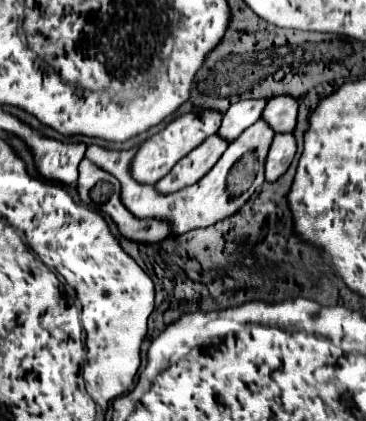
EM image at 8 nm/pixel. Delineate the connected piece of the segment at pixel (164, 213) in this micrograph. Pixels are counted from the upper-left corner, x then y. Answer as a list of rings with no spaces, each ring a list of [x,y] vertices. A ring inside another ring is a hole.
[[[258,119],[252,127],[248,127],[244,133],[240,133],[228,145],[228,149],[218,159],[218,163],[198,183],[188,185],[182,191],[176,191],[170,195],[162,195],[156,189],[156,185],[138,183],[132,177],[130,165],[132,165],[132,159],[134,159],[138,147],[114,151],[114,149],[106,149],[100,145],[90,145],[86,151],[86,157],[92,163],[96,163],[98,167],[102,167],[104,171],[118,177],[118,181],[122,183],[122,201],[124,201],[124,205],[128,205],[128,209],[132,213],[136,213],[136,217],[164,217],[166,221],[172,221],[172,235],[182,235],[182,233],[188,233],[190,229],[208,227],[212,223],[236,213],[248,201],[248,197],[254,193],[254,189],[264,183],[264,163],[266,163],[266,155],[268,155],[274,135],[276,135],[274,129],[264,119]]]

